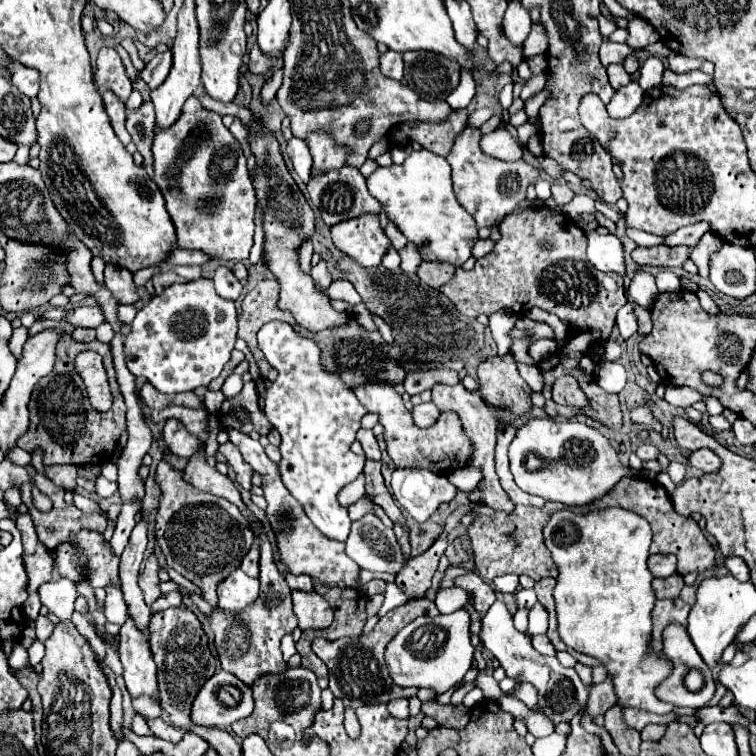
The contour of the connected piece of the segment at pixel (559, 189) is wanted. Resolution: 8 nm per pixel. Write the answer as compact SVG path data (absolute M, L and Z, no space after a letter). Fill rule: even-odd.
M554 183L552 185L552 197L558 205L564 205L574 197L574 191L566 183Z

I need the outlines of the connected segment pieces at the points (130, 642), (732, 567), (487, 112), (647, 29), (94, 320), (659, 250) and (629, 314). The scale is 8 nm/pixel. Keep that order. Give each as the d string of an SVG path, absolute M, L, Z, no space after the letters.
M132 617L120 629L120 661L124 665L126 689L132 697L158 695L156 685L156 663L148 645L148 633L140 631Z
M728 557L726 563L728 571L738 579L738 581L750 581L750 571L748 571L748 565L744 563L742 557Z
M490 108L477 109L469 116L468 125L474 128L478 128L494 114L495 112Z
M642 19L630 21L628 33L630 33L630 37L626 39L626 43L628 43L632 49L644 49L646 45L660 41L660 35L656 33L656 29L654 29L648 21L642 21Z
M98 305L94 307L74 307L68 311L66 321L78 325L78 327L98 327L104 323L104 313Z
M654 245L654 247L636 247L632 251L632 259L638 265L660 265L660 267L682 267L688 259L688 247L668 247L668 245Z
M626 303L620 311L618 311L618 317L616 317L616 327L620 331L620 335L624 339L630 339L634 333L636 333L636 315L632 311L632 305Z

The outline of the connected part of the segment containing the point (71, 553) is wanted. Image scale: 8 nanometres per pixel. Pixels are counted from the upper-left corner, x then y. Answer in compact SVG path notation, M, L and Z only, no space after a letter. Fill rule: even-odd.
M80 529L80 533L72 537L72 541L60 543L54 553L54 569L58 571L60 577L66 577L76 585L86 579L90 581L92 589L120 585L118 565L120 565L120 557L114 555L110 543L104 541L104 535L100 531L92 531L92 529Z

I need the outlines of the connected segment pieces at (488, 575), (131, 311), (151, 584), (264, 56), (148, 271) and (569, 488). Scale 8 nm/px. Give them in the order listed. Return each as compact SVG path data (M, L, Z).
M548 503L548 509L516 505L512 513L500 511L494 517L477 516L474 523L469 525L467 534L472 541L474 563L476 563L476 569L480 571L478 575L484 581L492 581L494 577L500 577L506 573L528 575L534 581L542 577L558 577L558 567L544 545L542 529L550 521L552 513L560 509L566 509L566 507L560 503Z
M119 305L117 316L122 324L131 324L138 311L134 305Z
M152 553L146 560L144 571L142 571L140 579L138 579L138 585L140 585L142 593L144 593L146 605L152 605L162 595L160 589L158 589L158 583L160 583L160 579L158 579L159 569L157 557Z
M258 45L250 49L250 63L248 69L252 73L272 73L274 69L282 69L282 55L280 57L270 57L268 53L262 53Z
M148 267L146 269L141 269L134 273L133 280L135 286L142 286L145 285L145 283L151 279L151 277L156 274L161 272L160 268L158 267Z
M530 419L516 431L510 443L510 471L522 491L572 507L600 499L616 481L630 475L600 431L578 421L554 419Z

